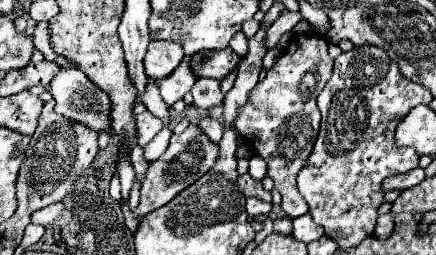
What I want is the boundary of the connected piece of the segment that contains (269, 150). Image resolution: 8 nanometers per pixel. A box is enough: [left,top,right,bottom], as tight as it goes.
[234,33,332,219]

